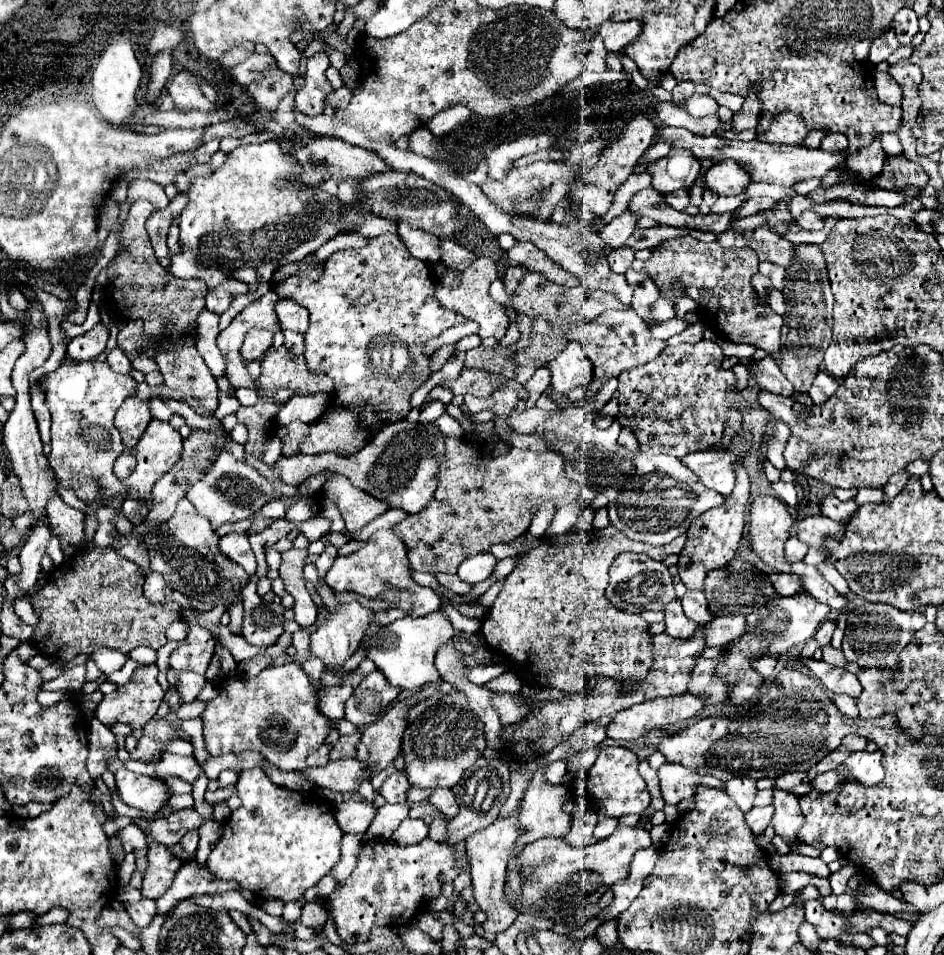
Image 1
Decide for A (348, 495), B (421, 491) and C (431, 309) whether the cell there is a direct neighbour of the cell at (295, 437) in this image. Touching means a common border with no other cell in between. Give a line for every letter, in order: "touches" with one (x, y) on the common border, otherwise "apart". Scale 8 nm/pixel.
A: apart
B: touches (290, 456)
C: touches (305, 439)

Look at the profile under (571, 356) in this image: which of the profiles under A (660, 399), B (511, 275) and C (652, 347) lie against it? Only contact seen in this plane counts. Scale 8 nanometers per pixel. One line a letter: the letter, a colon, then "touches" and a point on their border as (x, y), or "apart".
A: apart
B: touches (557, 354)
C: touches (586, 355)

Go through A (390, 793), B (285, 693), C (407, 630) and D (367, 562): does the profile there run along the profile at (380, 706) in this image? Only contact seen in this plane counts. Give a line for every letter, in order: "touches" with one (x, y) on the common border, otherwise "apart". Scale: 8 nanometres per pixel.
A: apart
B: apart
C: touches (388, 682)
D: apart

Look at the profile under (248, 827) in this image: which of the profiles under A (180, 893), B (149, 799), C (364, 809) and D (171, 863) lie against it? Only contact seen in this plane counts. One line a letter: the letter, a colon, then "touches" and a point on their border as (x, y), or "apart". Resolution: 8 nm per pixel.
A: touches (210, 873)
B: apart
C: touches (337, 822)
D: apart

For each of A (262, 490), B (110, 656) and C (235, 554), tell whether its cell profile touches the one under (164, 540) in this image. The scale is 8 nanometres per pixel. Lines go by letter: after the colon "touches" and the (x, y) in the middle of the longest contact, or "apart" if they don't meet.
A: touches (209, 522)
B: apart
C: touches (229, 559)

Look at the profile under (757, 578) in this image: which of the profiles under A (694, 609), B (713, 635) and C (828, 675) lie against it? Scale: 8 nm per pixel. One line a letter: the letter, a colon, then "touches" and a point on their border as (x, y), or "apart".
A: touches (706, 604)
B: touches (729, 614)
C: apart

